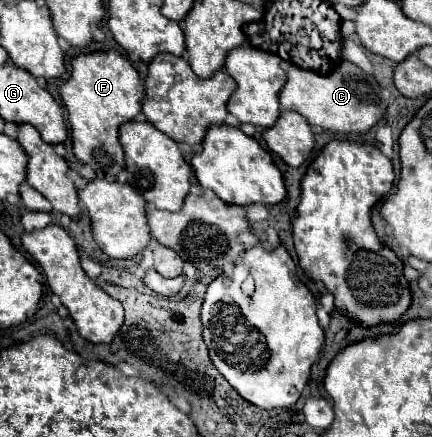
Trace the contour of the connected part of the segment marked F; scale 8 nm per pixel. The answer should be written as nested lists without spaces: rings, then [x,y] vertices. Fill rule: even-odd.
[[[114,49],[82,53],[72,59],[70,79],[62,83],[60,95],[68,111],[74,155],[82,163],[90,165],[96,173],[114,179],[126,167],[124,151],[118,141],[118,127],[122,123],[134,121],[134,117],[142,111],[140,101],[144,99],[144,83],[138,71]]]

